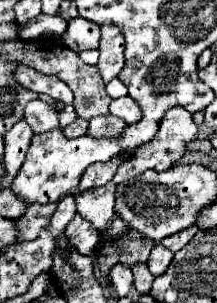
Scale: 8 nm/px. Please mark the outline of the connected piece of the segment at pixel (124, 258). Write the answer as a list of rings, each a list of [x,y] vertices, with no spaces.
[[[114,216],[112,226],[106,232],[100,232],[100,242],[94,254],[100,270],[104,272],[104,276],[108,276],[108,270],[116,262],[122,262],[126,266],[146,262],[152,246],[154,246],[152,240],[124,226],[124,222],[118,216]]]

